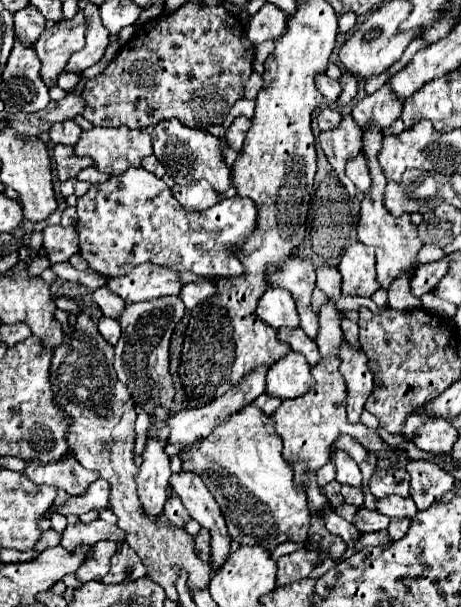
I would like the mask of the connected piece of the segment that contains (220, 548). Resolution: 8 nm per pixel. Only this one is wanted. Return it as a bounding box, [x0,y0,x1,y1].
[169,470,231,570]

